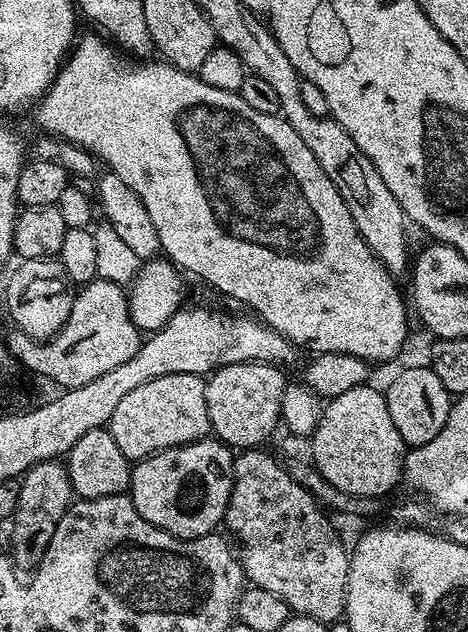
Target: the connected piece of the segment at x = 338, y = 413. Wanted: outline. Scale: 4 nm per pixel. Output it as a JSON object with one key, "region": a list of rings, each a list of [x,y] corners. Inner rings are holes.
{"region":[[[374,385],[349,388],[349,392],[341,392],[341,396],[330,399],[322,407],[315,430],[309,435],[311,457],[316,470],[341,492],[359,497],[383,498],[403,478],[403,459],[405,447],[401,440],[401,432],[393,425],[387,407],[387,395],[382,389],[374,390]]]}

